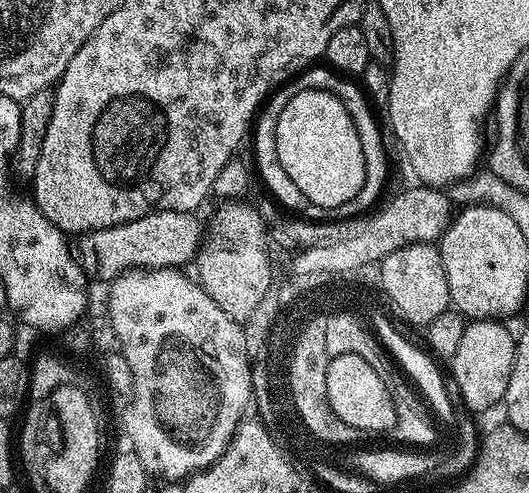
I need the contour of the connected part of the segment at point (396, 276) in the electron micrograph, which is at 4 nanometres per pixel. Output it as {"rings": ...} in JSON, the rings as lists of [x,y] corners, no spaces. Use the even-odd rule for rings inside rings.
{"rings":[[[408,244],[383,258],[379,263],[380,291],[397,307],[397,312],[409,324],[424,326],[435,322],[439,314],[450,311],[447,270],[443,270],[440,247],[432,244]]]}

